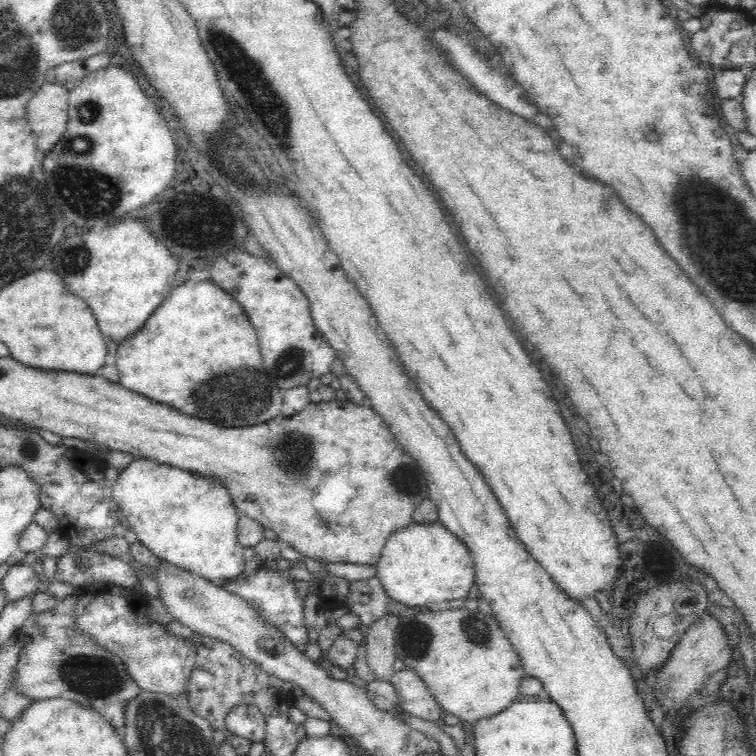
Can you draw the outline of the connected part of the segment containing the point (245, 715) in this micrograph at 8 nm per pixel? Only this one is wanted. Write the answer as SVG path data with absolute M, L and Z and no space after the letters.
M240 705L225 718L226 728L234 735L245 737L248 742L262 742L265 720L256 706Z

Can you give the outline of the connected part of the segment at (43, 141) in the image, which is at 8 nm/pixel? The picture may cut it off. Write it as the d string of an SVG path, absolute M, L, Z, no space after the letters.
M46 80L36 91L24 108L24 116L27 117L27 123L32 129L36 148L47 153L52 150L52 147L60 140L60 136L66 130L70 90L62 82Z

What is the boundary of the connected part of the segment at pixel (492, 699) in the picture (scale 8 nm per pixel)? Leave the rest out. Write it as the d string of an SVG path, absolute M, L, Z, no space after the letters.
M443 605L412 608L408 612L412 612L412 614L410 614L410 616L402 616L401 614L397 626L395 633L395 654L403 661L406 668L416 671L416 674L427 684L431 696L436 699L436 702L438 702L444 711L459 717L463 722L475 723L479 718L492 716L492 714L496 714L496 712L508 708L508 706L514 702L514 699L520 695L519 684L526 675L520 655L517 650L514 650L512 643L508 640L507 634L504 634L504 631L498 622L496 622L495 616L492 615L492 613L488 614L479 608L477 608L477 610L470 610L464 606L462 608L445 608Z

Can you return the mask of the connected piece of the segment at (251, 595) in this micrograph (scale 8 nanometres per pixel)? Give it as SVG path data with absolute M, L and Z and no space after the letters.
M261 563L247 564L242 574L231 580L221 582L220 585L228 589L228 592L242 598L247 605L250 605L256 611L256 615L262 623L268 624L269 627L276 629L276 632L282 633L286 640L294 645L296 651L304 654L308 644L311 643L305 625L305 604L300 599L288 572L286 570L284 572L281 574L279 570L269 569Z

